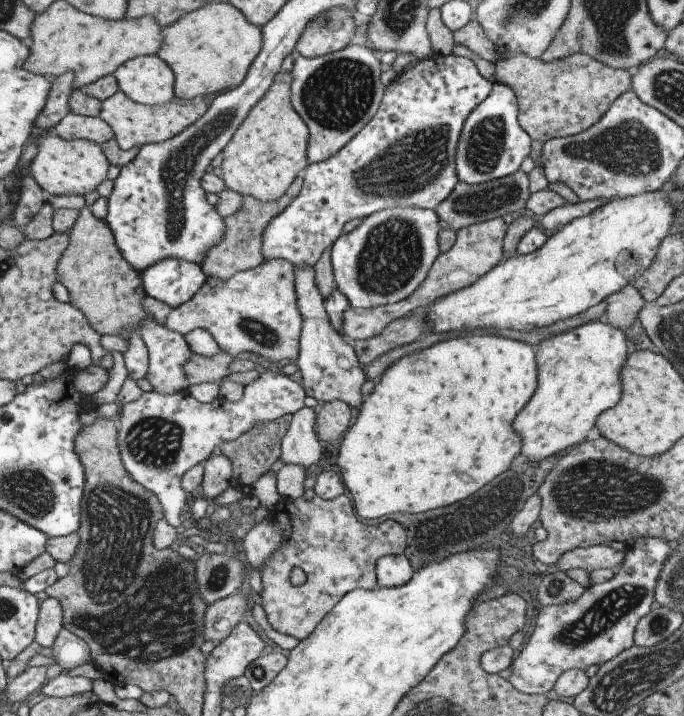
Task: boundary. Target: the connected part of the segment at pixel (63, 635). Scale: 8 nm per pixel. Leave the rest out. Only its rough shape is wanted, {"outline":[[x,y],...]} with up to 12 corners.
{"outline":[[63,626],[52,658],[63,670],[90,661],[87,643]]}

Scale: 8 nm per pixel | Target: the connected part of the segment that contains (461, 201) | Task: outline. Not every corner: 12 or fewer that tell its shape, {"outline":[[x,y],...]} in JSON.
{"outline":[[526,174],[458,180],[434,208],[457,232],[525,209]]}

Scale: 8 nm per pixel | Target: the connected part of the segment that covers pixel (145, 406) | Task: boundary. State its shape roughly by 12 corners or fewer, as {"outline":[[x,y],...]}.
{"outline":[[277,370],[239,400],[144,392],[119,406],[123,468],[174,529],[181,475],[261,421],[303,407]]}

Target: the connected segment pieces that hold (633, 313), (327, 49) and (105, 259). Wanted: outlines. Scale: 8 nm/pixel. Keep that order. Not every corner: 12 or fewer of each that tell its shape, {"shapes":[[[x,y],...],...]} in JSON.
{"shapes":[[[631,284],[606,297],[604,321],[623,331],[644,298]],[[329,9],[303,29],[305,58],[337,52],[355,33],[350,12]],[[83,206],[55,276],[98,335],[140,336],[142,280]]]}

